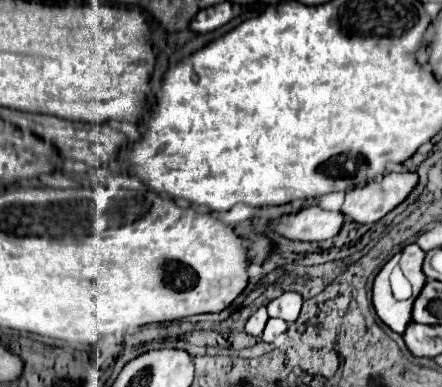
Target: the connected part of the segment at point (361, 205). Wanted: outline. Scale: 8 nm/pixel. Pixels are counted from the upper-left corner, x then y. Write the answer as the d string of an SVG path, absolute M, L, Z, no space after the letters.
M389 172L381 182L367 182L365 186L357 186L347 192L341 214L359 224L377 222L403 202L415 184L417 174L413 172Z

